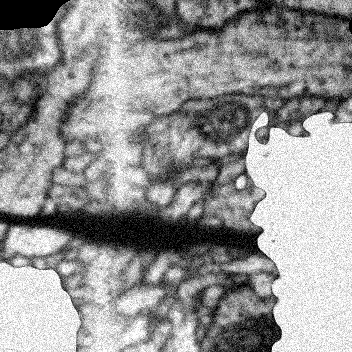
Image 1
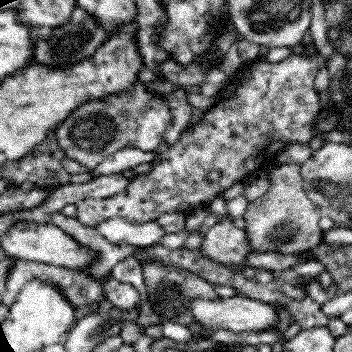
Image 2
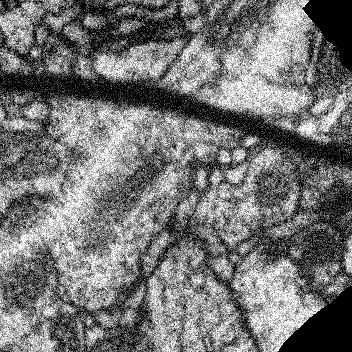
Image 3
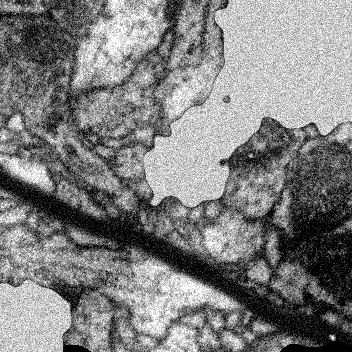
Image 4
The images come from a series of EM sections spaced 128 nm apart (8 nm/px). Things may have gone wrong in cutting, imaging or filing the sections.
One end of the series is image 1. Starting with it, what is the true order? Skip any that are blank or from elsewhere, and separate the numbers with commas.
1, 2, 3, 4

